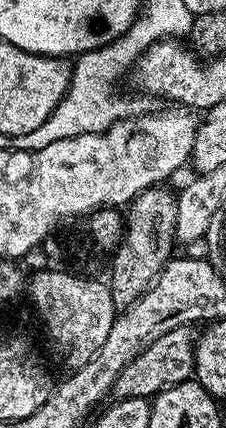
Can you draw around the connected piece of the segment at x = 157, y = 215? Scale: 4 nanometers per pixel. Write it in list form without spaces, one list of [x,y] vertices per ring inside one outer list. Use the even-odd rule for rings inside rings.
[[[164,185],[147,187],[127,204],[126,214],[123,216],[124,235],[120,238],[116,250],[110,255],[112,259],[110,286],[117,309],[126,308],[134,301],[138,301],[138,297],[142,297],[142,293],[160,276],[160,270],[166,266],[168,260],[173,258],[172,247],[177,246],[176,195],[168,192],[166,188]]]

